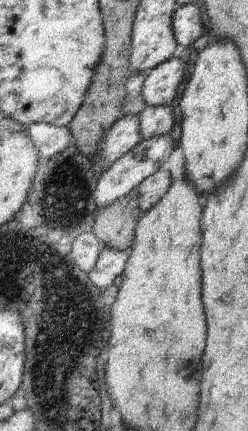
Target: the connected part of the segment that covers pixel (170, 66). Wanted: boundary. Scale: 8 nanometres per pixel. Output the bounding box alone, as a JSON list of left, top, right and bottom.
[143,57,187,106]

